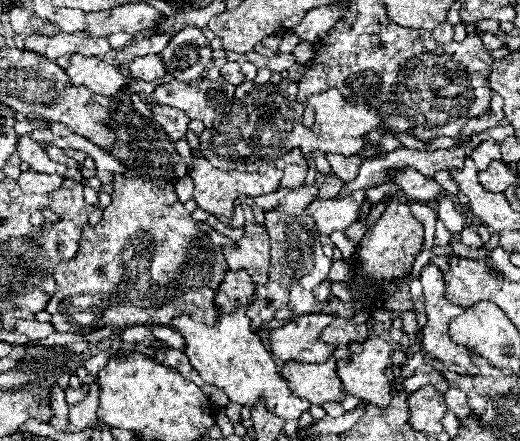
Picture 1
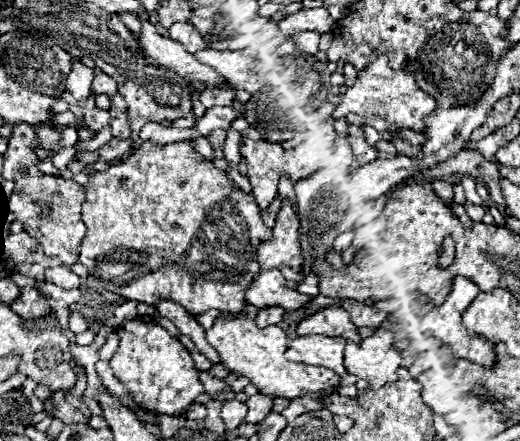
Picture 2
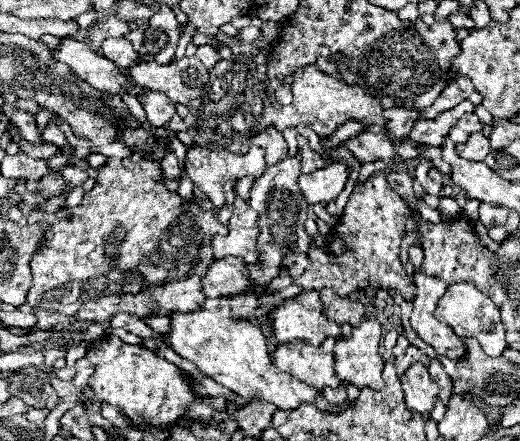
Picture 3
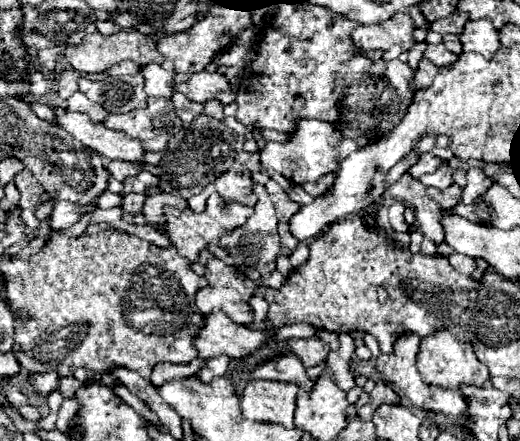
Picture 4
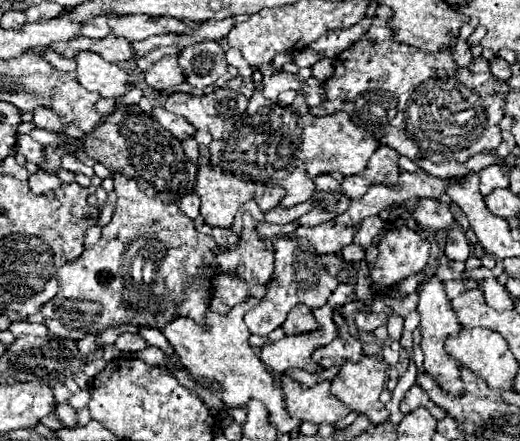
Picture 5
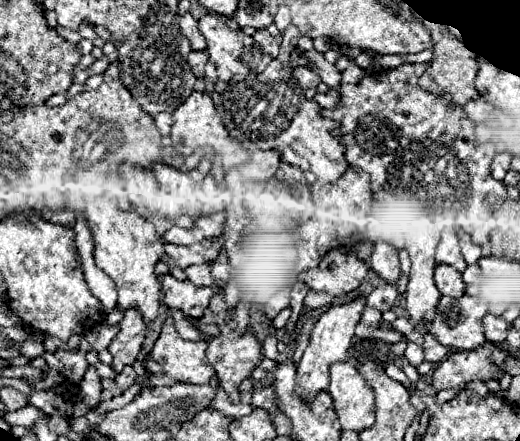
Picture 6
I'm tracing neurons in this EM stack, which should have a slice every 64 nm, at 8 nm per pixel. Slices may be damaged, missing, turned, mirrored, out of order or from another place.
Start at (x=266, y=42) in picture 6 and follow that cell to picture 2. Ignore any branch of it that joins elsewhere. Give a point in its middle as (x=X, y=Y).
(x=274, y=40)

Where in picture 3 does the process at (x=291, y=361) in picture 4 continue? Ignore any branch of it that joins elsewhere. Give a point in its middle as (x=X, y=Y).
(x=302, y=318)

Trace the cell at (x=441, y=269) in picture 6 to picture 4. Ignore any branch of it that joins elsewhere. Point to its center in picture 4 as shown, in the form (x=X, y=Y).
(x=448, y=199)

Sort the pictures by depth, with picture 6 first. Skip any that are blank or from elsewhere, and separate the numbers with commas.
6, 5, 1, 3, 2, 4

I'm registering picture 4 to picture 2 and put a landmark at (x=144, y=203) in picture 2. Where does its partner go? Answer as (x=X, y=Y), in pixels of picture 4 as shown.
(x=69, y=278)

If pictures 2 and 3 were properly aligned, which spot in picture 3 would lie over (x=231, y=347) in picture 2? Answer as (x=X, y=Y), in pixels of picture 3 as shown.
(x=207, y=356)

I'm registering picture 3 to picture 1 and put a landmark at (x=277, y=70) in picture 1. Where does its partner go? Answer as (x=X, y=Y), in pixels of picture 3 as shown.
(x=249, y=48)

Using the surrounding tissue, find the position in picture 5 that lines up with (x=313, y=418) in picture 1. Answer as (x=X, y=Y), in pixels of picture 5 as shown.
(x=306, y=436)

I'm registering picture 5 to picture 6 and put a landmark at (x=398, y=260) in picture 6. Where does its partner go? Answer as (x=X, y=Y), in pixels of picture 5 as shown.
(x=451, y=210)

